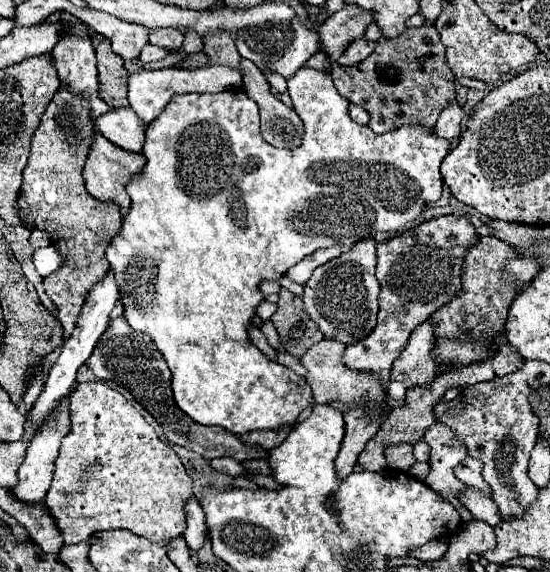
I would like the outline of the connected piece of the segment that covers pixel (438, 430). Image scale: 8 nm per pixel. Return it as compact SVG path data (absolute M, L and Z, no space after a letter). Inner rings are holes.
M442 423L430 425L422 439L432 447L430 473L424 479L424 483L430 485L434 491L442 493L442 497L446 497L460 511L462 521L470 521L472 515L464 509L464 505L458 499L458 491L466 485L458 481L452 471L466 457L466 447L460 441L456 441L450 429Z

